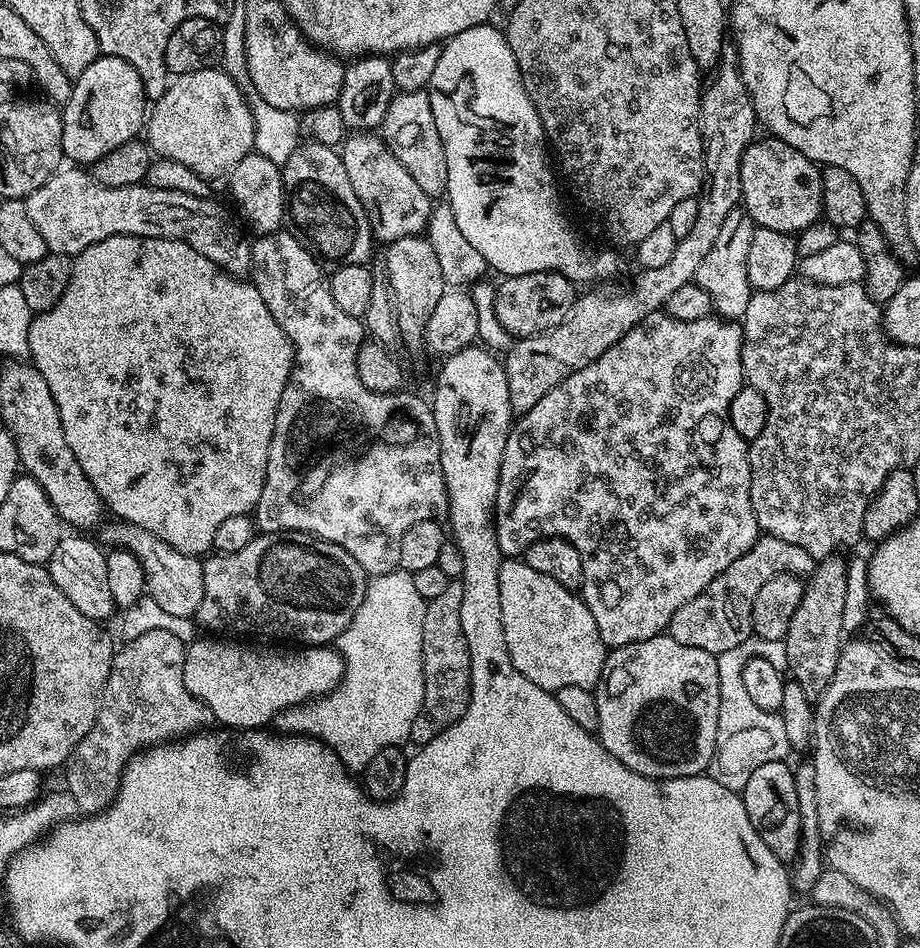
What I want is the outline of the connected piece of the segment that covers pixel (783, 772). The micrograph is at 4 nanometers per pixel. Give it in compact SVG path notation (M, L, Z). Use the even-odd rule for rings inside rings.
M787 763L758 766L754 774L750 774L746 786L742 789L742 799L746 806L746 814L750 814L750 822L754 822L754 830L774 850L778 859L791 862L795 860L800 849L800 815L798 814L798 790L796 777Z

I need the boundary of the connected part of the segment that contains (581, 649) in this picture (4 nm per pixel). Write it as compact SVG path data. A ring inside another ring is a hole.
M508 558L498 570L498 594L502 597L502 634L506 634L506 650L510 654L510 662L514 662L519 672L526 674L534 686L542 686L553 694L562 686L595 689L604 669L606 649L598 634L598 622L594 622L594 614L590 614L583 599L573 589L526 566L523 558Z

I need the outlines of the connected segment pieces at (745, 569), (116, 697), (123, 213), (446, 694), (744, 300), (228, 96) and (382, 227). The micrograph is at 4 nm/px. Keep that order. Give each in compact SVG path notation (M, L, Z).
M761 534L738 558L738 562L730 562L698 598L690 598L686 606L678 606L674 610L674 618L670 618L666 629L667 635L674 638L674 642L682 642L682 646L694 646L694 650L706 650L719 654L726 650L734 650L734 646L742 646L753 635L752 615L754 614L754 598L758 598L758 590L770 582L778 574L790 574L807 578L817 566L818 561L802 546L794 546L790 542L782 542L782 538L774 538Z
M152 628L141 636L136 636L124 649L112 657L112 669L100 695L100 709L94 726L78 742L78 746L68 758L63 769L66 791L78 802L80 812L100 814L110 807L120 789L120 780L124 776L124 767L132 761L133 756L145 748L155 748L157 744L167 744L177 738L187 737L207 729L213 723L211 710L201 700L196 700L190 690L186 690L184 663L186 662L186 644L180 641L168 628Z
M64 166L57 170L45 184L38 186L38 190L31 192L24 200L24 205L30 214L30 222L34 222L36 229L42 233L42 239L45 240L48 251L57 252L63 256L75 258L82 250L86 250L86 246L90 246L94 242L102 242L106 238L114 238L115 236L165 236L167 240L181 240L190 246L194 246L194 250L198 250L198 254L206 254L206 258L210 258L210 262L214 262L218 267L224 268L231 276L244 278L252 270L252 240L249 237L244 237L243 230L232 221L231 214L222 205L215 204L212 198L191 196L190 194L182 194L174 190L158 190L157 188L150 187L146 182L135 184L134 186L102 186L101 184L97 184L83 167Z
M449 582L439 598L427 601L422 618L422 662L424 663L424 705L412 727L410 737L419 746L438 738L462 714L466 714L472 689L470 650L462 634L463 583Z
M737 208L726 216L717 241L695 271L695 283L702 286L712 298L713 309L719 317L727 320L743 319L754 290L746 274L746 259L750 250L750 238L754 225L743 209Z
M223 67L203 68L176 76L169 83L166 94L155 101L153 110L146 120L146 143L157 157L174 162L182 162L182 166L190 166L194 174L203 176L209 182L215 182L219 176L227 177L232 173L242 158L251 153L255 146L255 122L252 117L251 103L246 99L246 92L234 82L234 78Z
M356 130L345 139L339 149L346 174L350 177L350 186L362 202L372 224L372 234L377 241L384 240L385 245L393 244L398 238L421 235L428 227L428 219L434 207L433 197L427 196L406 171L406 166L394 158L388 149L388 143L375 131Z

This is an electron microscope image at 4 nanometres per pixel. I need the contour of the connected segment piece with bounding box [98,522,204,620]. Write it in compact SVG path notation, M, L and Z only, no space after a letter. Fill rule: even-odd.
M123 522L112 523L116 524L105 523L99 529L98 534L101 536L99 539L105 545L112 544L108 546L113 549L127 549L142 562L146 592L150 600L152 596L153 602L168 616L177 616L180 620L186 619L187 616L195 617L204 594L203 563L195 556L174 550L174 546L170 546L162 538L150 534L150 530L142 530L138 526Z

